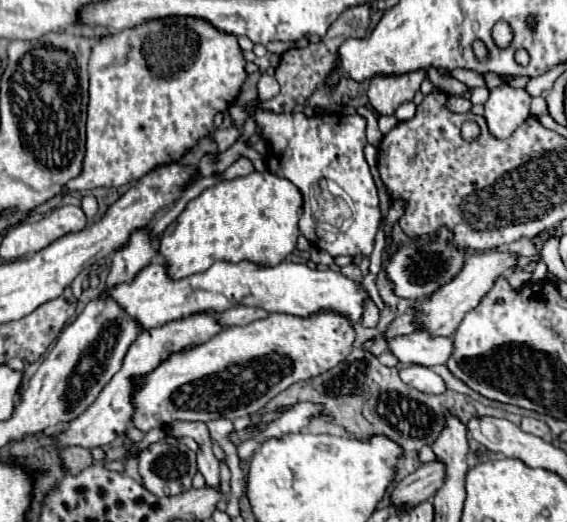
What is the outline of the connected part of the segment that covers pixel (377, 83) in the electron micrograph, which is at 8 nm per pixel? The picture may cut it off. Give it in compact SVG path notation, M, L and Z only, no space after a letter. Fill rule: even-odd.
M421 70L421 72L411 72L409 76L375 76L375 78L371 80L369 92L367 92L369 104L375 108L377 114L381 114L381 116L393 116L395 110L397 110L403 102L413 100L415 92L419 90L419 86L421 86L421 82L423 82L423 78L425 78L423 72L425 72L425 70Z

